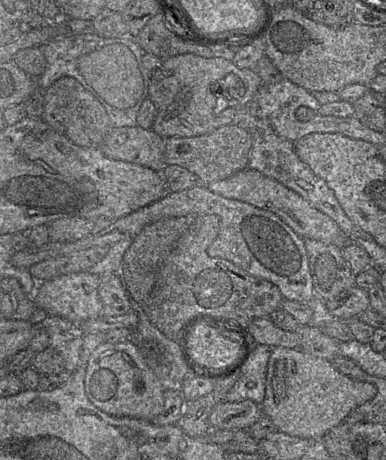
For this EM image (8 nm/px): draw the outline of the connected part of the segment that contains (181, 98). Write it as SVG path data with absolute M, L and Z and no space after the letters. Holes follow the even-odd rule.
M194 53L177 54L163 58L160 67L153 69L149 83L149 99L156 106L152 130L160 136L199 136L217 128L234 123L230 118L228 96L236 98L241 108L246 109L262 87L263 81L255 69L242 68L224 57L203 57ZM218 86L228 89L228 95L220 95Z

